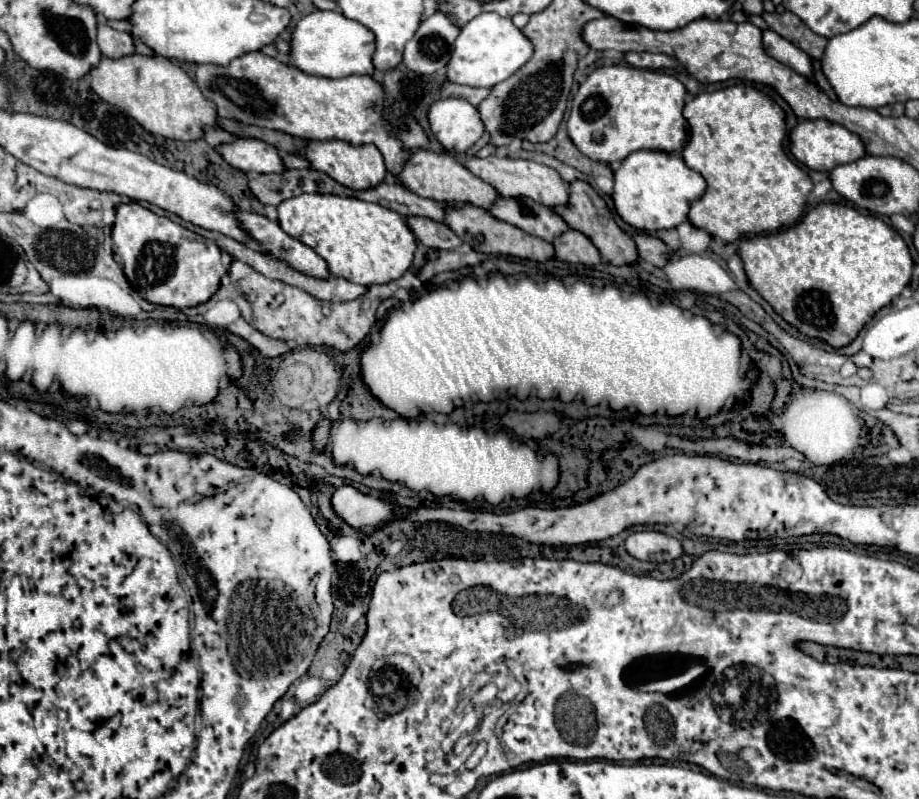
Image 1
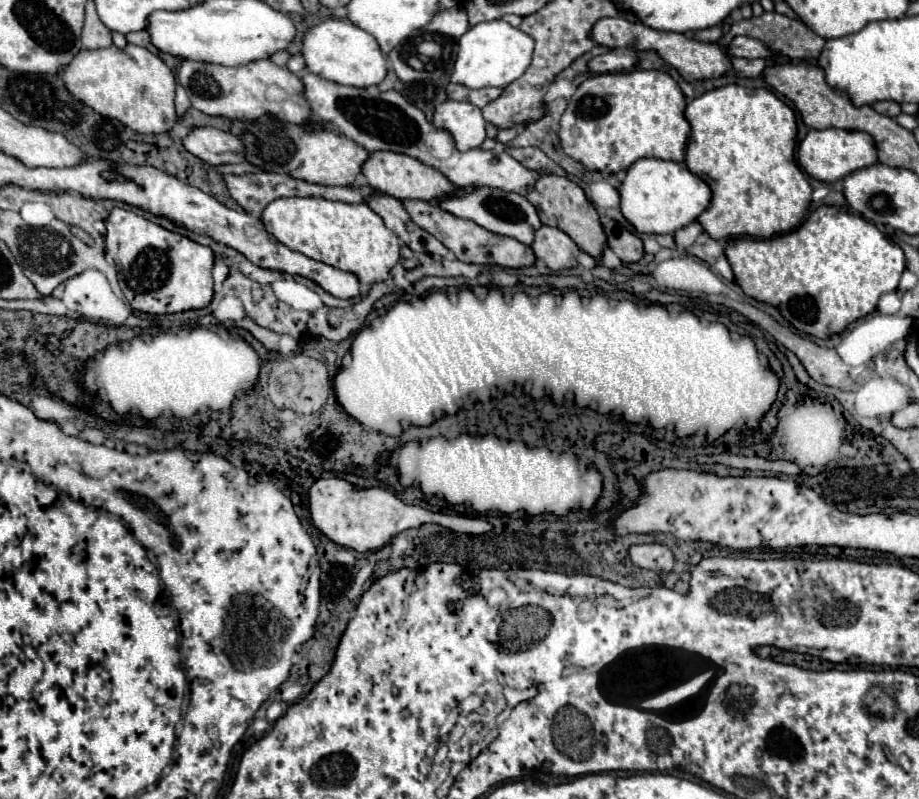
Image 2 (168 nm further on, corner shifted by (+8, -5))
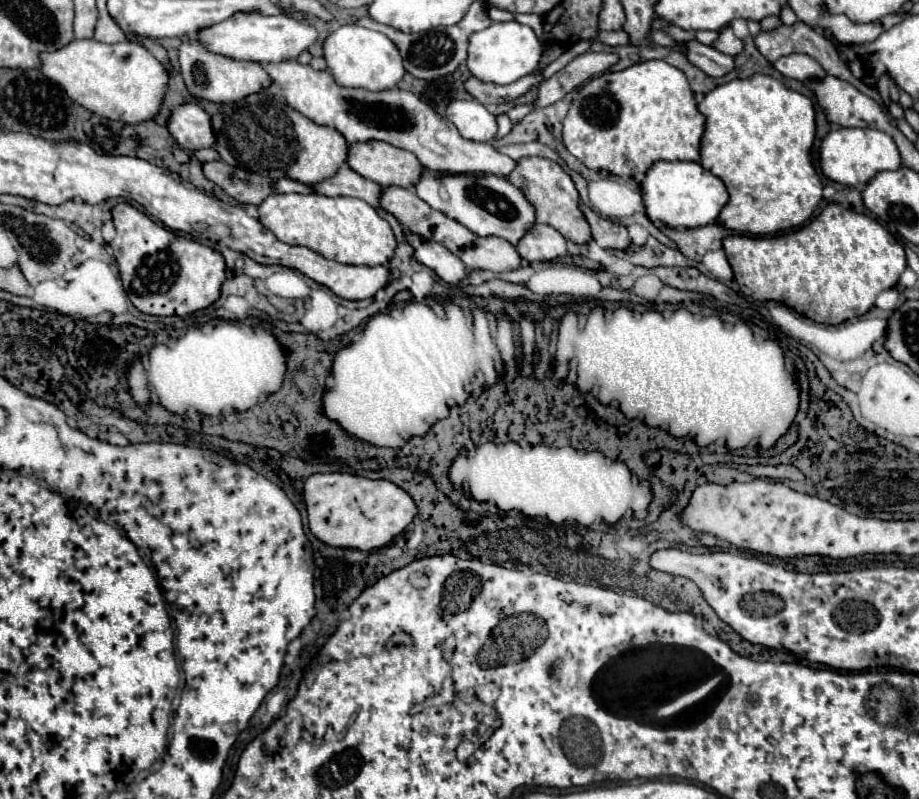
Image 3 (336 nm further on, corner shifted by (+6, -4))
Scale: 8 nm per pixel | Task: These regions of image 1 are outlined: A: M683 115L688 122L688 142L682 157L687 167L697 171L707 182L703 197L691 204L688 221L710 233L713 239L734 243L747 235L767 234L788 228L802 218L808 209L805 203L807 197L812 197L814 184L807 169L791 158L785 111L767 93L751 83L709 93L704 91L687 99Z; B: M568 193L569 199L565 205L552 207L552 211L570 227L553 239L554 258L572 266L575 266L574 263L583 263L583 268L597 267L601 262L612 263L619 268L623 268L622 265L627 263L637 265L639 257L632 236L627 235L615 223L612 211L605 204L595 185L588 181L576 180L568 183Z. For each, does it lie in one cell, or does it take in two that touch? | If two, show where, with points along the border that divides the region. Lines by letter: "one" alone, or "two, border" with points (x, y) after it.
A: one
B: two, border (570, 228), (580, 230), (587, 237), (598, 251), (602, 261)

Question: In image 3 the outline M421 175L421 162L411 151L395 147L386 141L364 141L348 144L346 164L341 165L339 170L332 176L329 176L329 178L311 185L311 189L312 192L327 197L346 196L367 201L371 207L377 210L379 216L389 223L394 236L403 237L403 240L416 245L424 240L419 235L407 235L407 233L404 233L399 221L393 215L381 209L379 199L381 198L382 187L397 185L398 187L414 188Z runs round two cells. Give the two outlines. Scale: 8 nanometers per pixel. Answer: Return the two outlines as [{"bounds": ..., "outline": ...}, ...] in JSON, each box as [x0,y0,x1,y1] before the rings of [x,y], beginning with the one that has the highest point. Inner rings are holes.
[{"bounds":[346,140,422,188],"outline":[[[372,140],[348,144],[346,164],[365,179],[375,181],[381,188],[391,185],[414,188],[422,175],[421,162],[411,151],[395,147],[386,141]]]},{"bounds":[311,164,424,245],"outline":[[[347,164],[341,165],[339,170],[332,176],[329,176],[329,178],[311,185],[311,189],[312,192],[327,197],[346,196],[363,199],[363,201],[367,201],[371,207],[377,210],[380,217],[383,217],[389,223],[394,236],[403,237],[403,240],[407,240],[413,245],[424,241],[419,235],[407,235],[407,233],[404,233],[399,221],[390,213],[383,211],[381,206],[379,206],[381,186],[375,183],[375,181],[365,179],[365,177],[353,171]]]}]

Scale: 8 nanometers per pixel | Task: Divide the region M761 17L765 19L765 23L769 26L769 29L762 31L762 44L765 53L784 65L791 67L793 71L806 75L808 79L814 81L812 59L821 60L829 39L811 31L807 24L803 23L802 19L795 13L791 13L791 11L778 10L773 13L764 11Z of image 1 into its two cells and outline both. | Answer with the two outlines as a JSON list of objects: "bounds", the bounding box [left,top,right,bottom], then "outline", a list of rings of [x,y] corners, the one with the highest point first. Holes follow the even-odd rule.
[{"bounds":[761,10,829,60],"outline":[[[778,10],[773,13],[764,11],[761,17],[765,19],[769,29],[775,31],[775,34],[794,43],[800,50],[807,53],[809,58],[821,60],[829,39],[811,31],[795,13],[787,10]]]},{"bounds":[762,29,814,81],"outline":[[[765,29],[762,31],[762,44],[767,55],[814,81],[812,58],[809,58],[809,55],[800,50],[794,43],[775,34],[772,29]]]}]

